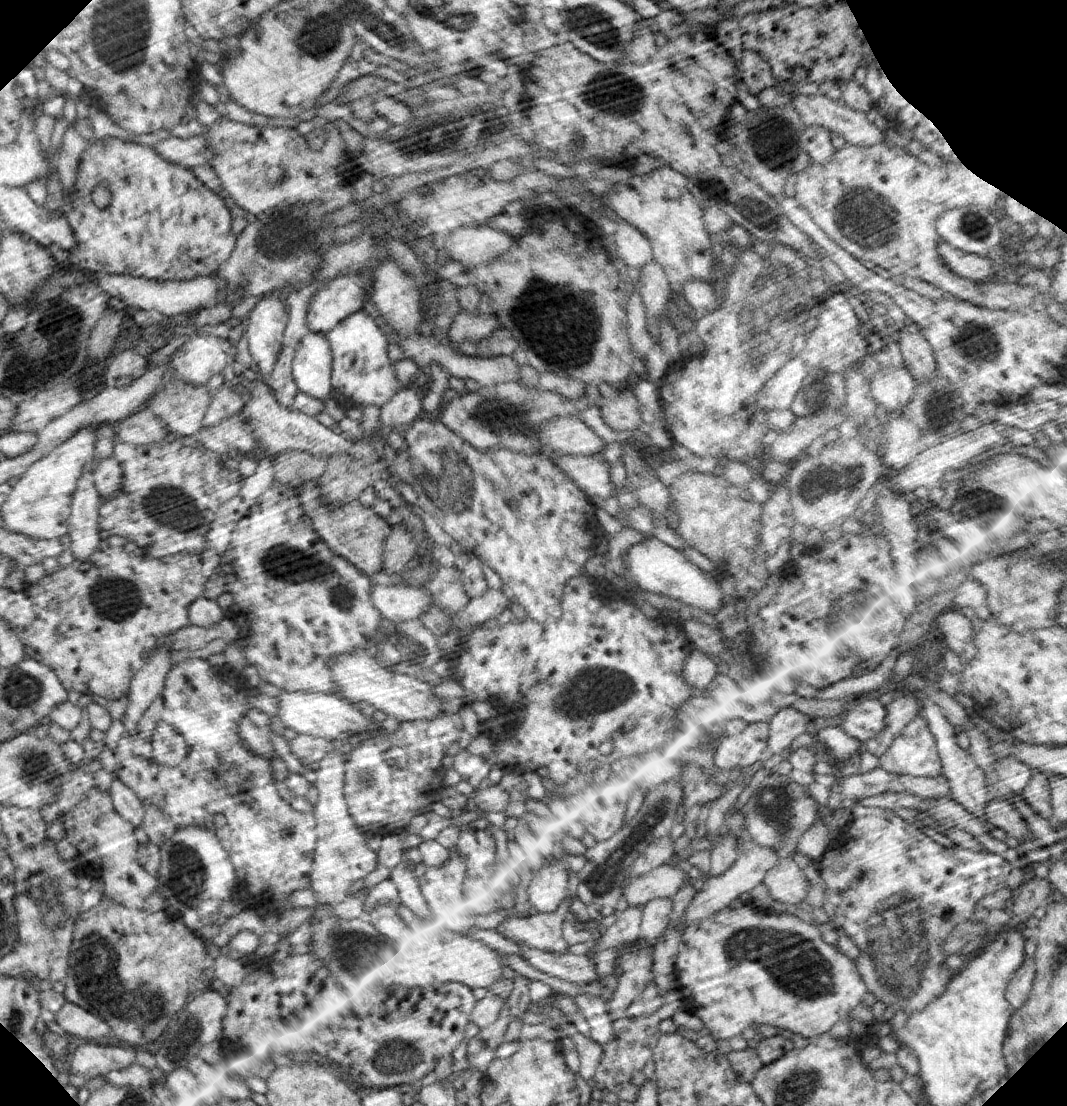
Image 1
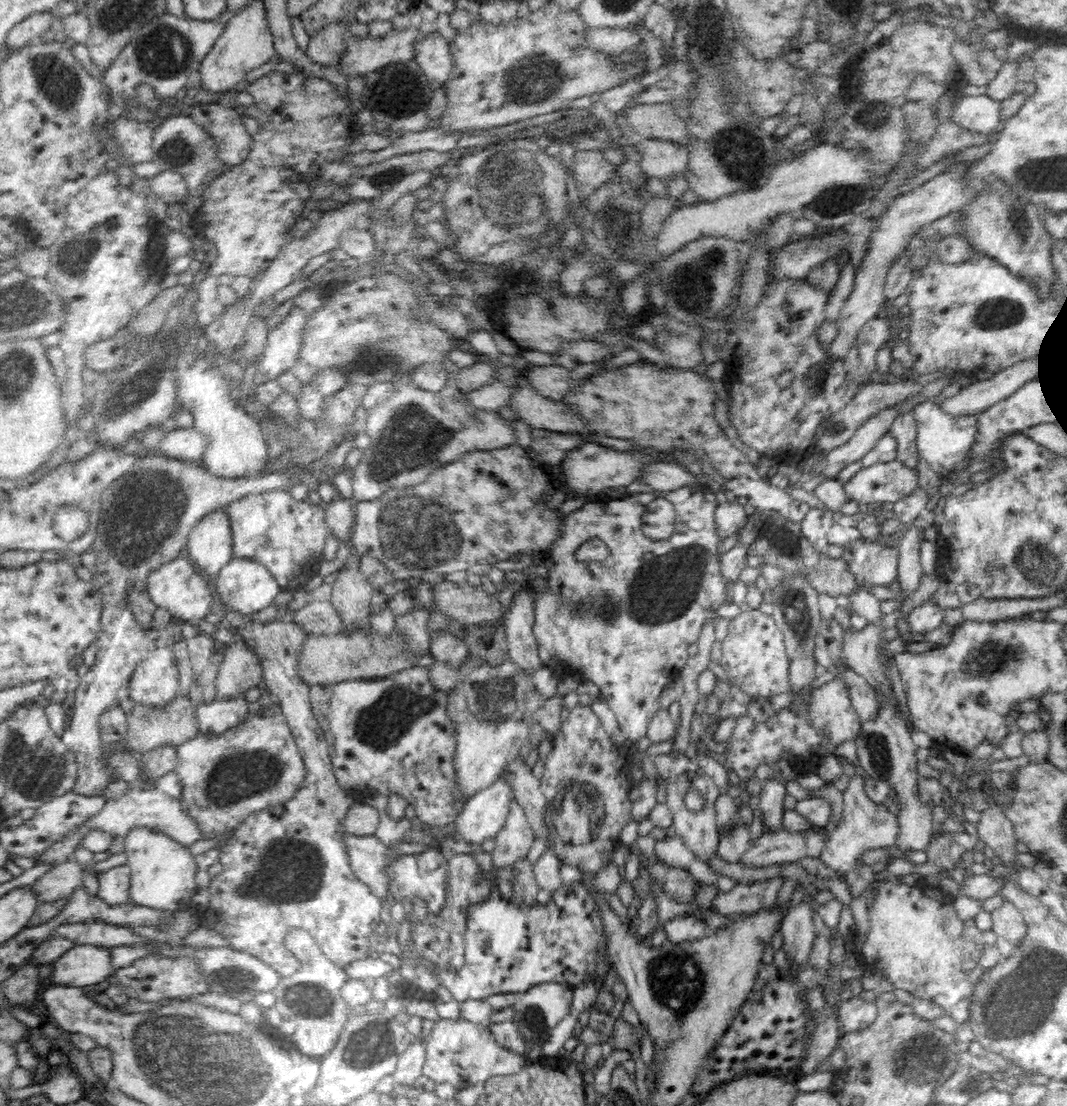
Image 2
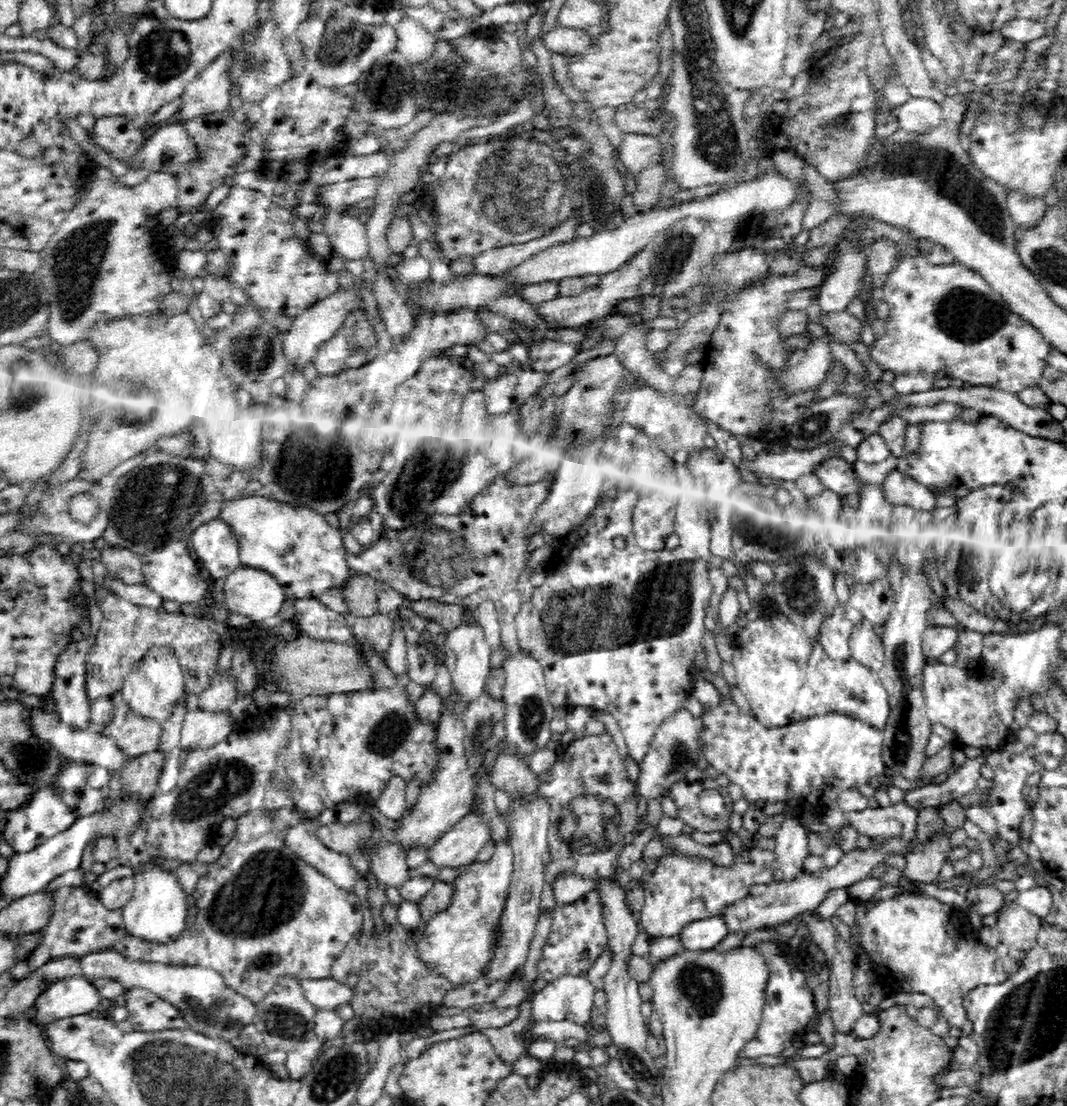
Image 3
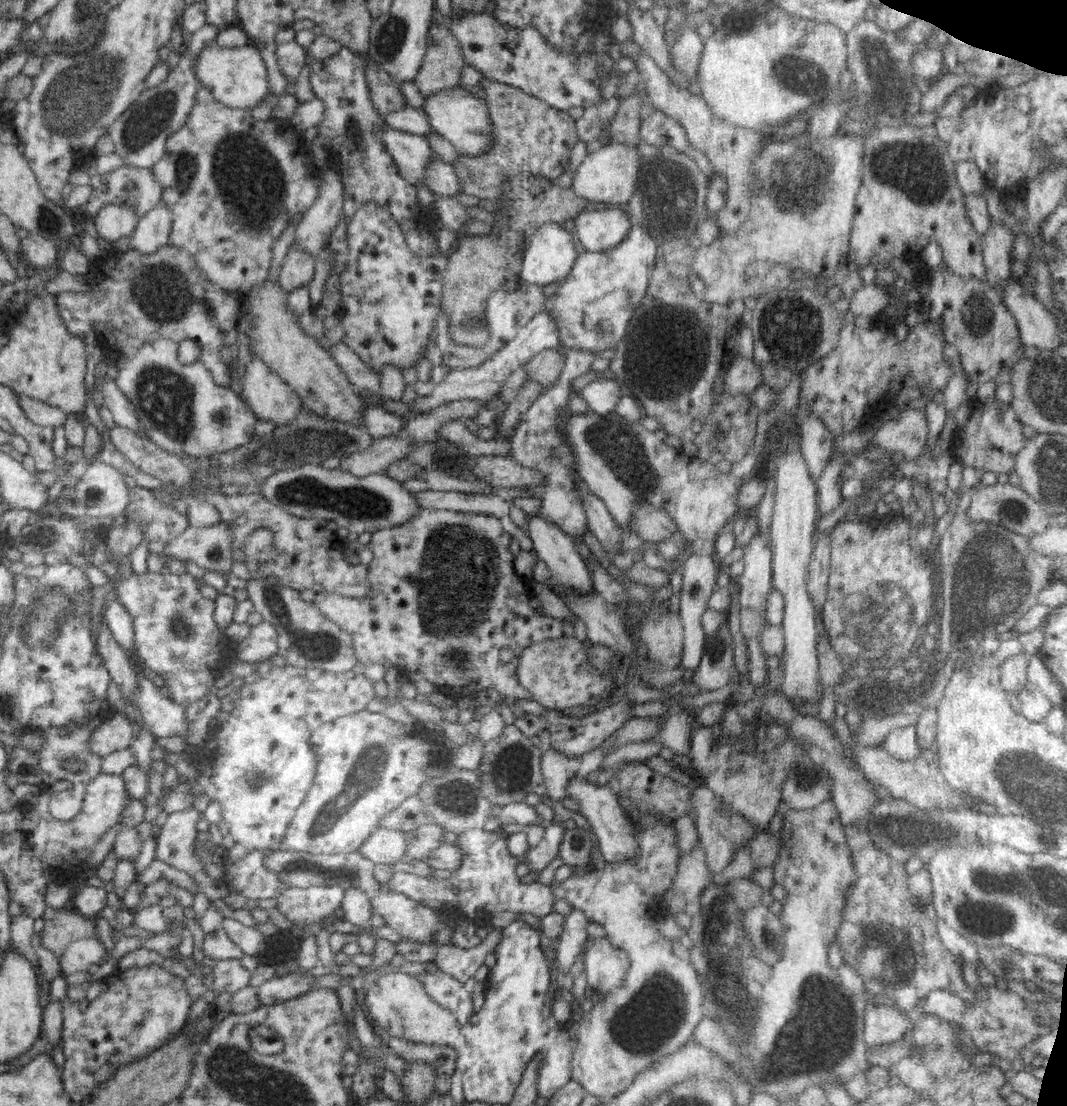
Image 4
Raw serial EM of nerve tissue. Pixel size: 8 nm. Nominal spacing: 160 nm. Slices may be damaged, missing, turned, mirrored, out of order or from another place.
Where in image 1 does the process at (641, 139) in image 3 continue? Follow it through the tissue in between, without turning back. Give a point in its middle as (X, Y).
(894, 388)

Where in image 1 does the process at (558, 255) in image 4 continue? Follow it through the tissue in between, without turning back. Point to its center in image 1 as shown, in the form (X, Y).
(312, 365)

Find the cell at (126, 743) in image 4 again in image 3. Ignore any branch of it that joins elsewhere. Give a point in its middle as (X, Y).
(845, 1009)

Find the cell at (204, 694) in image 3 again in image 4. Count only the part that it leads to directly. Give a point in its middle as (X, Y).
(440, 178)

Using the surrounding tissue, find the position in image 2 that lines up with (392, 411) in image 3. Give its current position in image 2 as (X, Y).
(380, 388)

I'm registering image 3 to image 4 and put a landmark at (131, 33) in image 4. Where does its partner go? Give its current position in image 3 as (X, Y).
(124, 1051)

